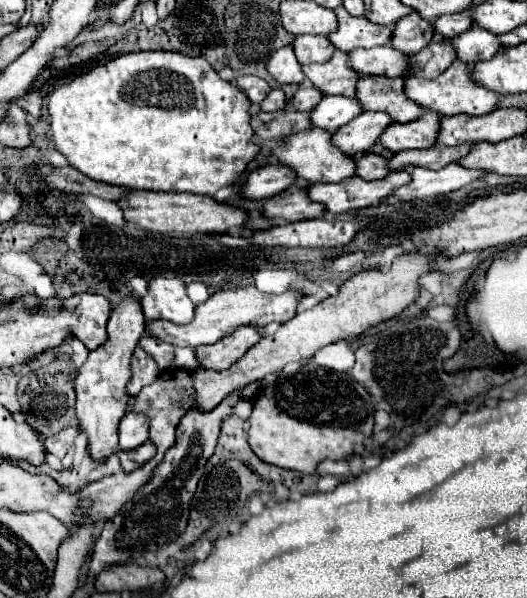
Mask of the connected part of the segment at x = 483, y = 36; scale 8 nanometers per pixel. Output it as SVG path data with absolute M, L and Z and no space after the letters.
M469 28L469 32L443 40L453 46L457 60L465 64L473 64L477 60L489 60L489 56L493 56L493 52L501 48L497 36L493 36L493 32L485 32L483 28Z

